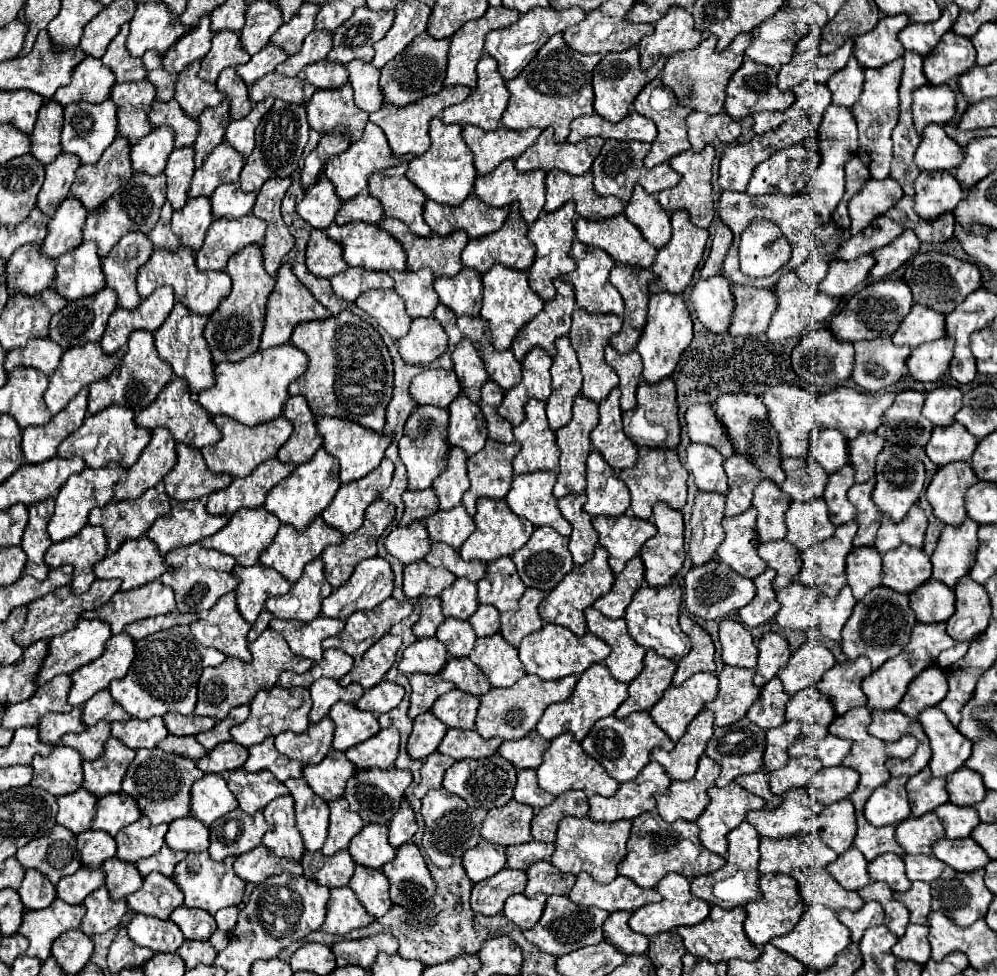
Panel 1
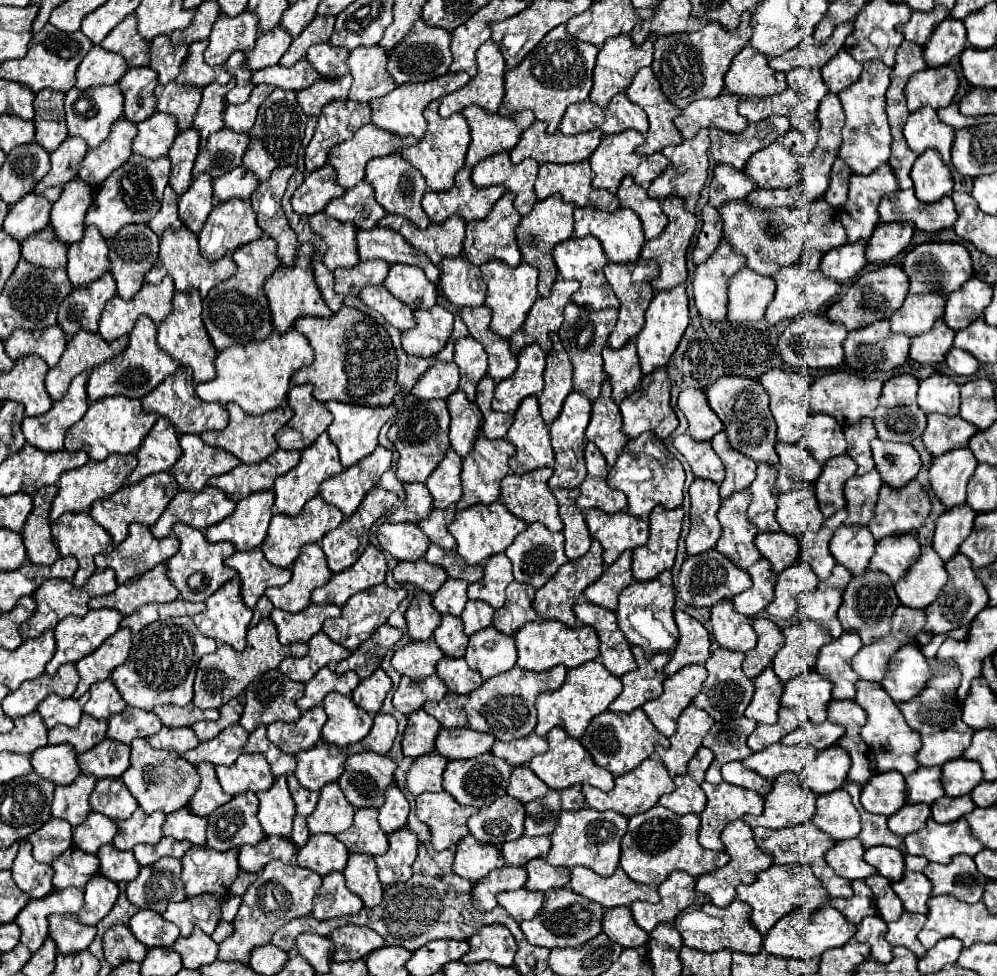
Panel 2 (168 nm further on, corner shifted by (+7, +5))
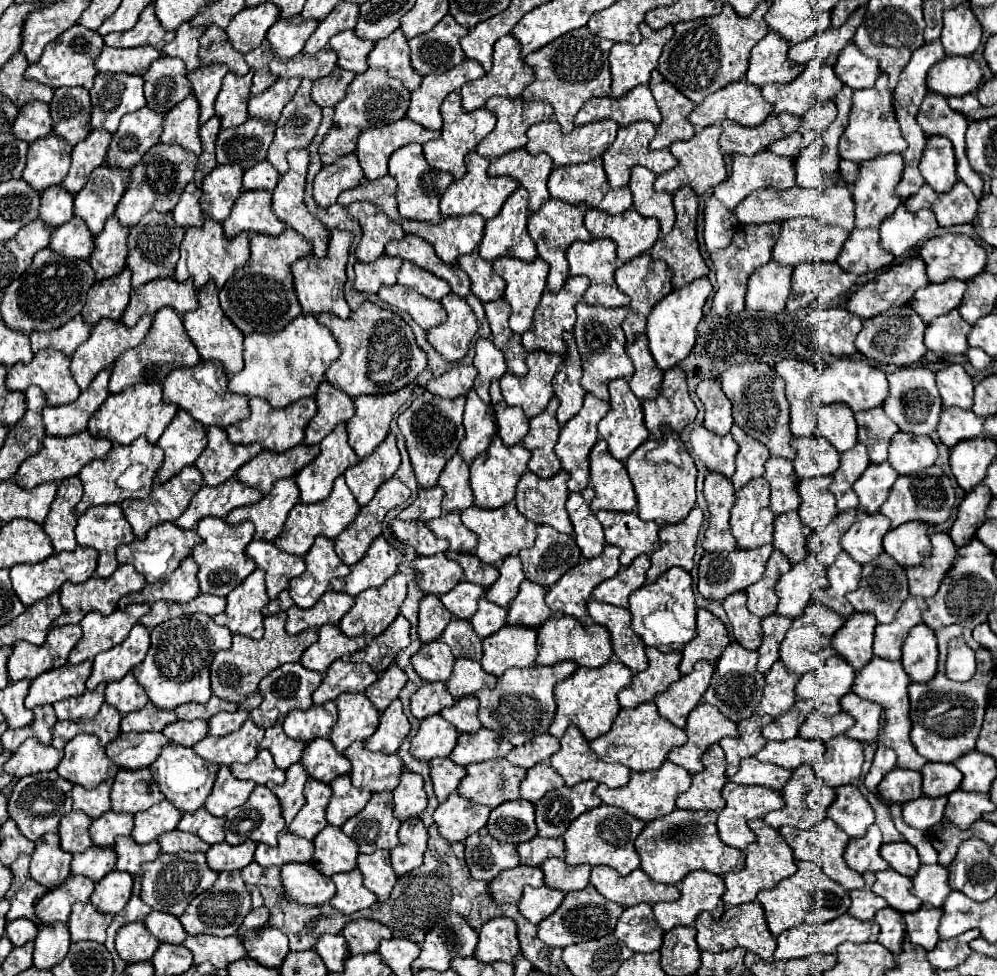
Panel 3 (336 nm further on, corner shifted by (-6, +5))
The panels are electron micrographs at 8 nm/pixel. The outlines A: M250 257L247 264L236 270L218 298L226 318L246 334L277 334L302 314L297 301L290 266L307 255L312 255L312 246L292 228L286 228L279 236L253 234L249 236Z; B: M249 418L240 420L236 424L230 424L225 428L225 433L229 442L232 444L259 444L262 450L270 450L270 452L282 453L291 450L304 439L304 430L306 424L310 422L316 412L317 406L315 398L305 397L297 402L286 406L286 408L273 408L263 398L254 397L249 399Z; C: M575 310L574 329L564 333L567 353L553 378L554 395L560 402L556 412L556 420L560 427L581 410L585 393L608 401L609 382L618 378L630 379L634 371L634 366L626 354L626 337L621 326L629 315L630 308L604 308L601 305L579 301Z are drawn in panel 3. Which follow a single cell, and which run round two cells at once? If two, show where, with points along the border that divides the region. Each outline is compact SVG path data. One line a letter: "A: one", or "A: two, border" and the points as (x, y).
A: one
B: one
C: two, border (572, 331), (571, 333), (574, 336), (581, 362), (579, 383), (586, 392)

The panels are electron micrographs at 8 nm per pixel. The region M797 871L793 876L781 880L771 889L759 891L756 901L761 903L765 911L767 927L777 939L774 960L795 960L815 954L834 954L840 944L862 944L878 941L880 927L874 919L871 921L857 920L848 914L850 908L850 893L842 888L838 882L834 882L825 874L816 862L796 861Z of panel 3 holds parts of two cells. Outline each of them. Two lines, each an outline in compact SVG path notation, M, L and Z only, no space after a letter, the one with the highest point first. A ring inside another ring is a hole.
M796 861L797 871L771 889L759 891L756 901L765 911L765 921L773 937L800 924L821 924L848 913L850 893L825 874L816 862Z
M848 913L838 916L827 923L800 924L781 932L776 937L778 946L775 949L774 960L795 960L815 954L834 954L840 944L862 944L878 941L879 932L880 927L874 922L874 919L871 919L871 921L861 921L850 916Z

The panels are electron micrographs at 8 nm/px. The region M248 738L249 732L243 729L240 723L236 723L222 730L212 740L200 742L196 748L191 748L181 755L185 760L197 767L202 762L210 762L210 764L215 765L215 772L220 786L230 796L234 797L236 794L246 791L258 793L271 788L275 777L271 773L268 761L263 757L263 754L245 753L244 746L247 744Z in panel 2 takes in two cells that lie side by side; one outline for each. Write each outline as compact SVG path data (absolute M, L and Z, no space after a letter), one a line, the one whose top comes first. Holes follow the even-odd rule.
M236 723L222 730L212 740L200 742L196 748L191 748L181 754L185 760L198 767L202 762L210 762L215 766L231 766L236 759L245 753L244 746L247 744L249 732Z
M242 753L231 766L215 766L215 772L222 790L233 797L246 791L268 790L275 779L268 761L260 753Z

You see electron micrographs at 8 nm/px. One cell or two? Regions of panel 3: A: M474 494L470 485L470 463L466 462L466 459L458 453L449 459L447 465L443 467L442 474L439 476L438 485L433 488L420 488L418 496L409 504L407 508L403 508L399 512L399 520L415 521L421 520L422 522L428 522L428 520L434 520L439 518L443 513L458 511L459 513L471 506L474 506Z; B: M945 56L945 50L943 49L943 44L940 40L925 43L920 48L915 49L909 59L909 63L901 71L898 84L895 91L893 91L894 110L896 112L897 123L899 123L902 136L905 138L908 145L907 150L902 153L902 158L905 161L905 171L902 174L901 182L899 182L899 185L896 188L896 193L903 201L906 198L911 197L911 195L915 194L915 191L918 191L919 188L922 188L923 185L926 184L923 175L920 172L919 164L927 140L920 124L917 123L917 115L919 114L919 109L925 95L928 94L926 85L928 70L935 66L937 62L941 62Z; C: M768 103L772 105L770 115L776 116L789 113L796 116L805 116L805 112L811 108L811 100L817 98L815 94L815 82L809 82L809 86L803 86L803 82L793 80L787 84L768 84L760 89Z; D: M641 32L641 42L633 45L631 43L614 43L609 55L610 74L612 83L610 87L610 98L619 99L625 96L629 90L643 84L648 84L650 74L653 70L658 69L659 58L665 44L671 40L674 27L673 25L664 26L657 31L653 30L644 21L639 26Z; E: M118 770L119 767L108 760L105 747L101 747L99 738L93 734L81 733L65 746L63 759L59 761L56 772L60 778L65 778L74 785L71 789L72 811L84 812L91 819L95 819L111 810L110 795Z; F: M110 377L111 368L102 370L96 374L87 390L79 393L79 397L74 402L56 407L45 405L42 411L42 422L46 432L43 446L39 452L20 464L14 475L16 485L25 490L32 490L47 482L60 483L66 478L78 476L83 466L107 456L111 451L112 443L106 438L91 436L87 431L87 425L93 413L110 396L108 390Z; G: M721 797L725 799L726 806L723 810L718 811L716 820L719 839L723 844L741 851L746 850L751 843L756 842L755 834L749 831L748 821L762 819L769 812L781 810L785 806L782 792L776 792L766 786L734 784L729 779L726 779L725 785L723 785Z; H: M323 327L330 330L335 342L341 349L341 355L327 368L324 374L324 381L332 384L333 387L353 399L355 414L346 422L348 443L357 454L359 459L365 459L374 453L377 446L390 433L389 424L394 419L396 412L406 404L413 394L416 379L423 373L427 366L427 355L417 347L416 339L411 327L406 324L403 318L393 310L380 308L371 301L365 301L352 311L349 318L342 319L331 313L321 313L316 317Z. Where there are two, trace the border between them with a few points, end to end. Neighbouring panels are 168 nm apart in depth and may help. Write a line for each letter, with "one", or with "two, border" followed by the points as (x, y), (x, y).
A: two, border (437, 485), (443, 493), (441, 508), (444, 512)
B: one
C: one
D: one
E: two, border (113, 778), (109, 777), (91, 788), (77, 784), (74, 785)
F: two, border (86, 431), (84, 430), (65, 437), (46, 435)
G: one
H: two, border (414, 385), (406, 385), (390, 393), (376, 395), (361, 394), (353, 399)

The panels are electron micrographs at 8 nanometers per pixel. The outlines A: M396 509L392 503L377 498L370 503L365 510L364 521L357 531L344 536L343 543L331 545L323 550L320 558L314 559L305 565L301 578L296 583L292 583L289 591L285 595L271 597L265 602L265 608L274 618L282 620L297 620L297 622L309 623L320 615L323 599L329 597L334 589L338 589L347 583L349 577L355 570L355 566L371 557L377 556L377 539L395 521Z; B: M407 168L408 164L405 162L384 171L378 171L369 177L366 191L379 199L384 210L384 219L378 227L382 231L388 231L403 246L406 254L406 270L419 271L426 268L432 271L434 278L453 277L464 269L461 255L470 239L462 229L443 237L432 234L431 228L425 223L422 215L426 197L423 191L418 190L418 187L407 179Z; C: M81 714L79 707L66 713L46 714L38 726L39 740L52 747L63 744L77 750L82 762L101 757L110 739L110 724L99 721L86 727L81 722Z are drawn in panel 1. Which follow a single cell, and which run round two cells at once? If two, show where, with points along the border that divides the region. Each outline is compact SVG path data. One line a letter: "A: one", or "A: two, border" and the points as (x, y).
A: two, border (319, 558), (323, 563), (324, 578), (334, 588)
B: two, border (384, 218), (397, 218), (418, 236), (432, 234)
C: two, border (86, 727), (81, 732), (68, 732), (59, 741), (60, 743)

